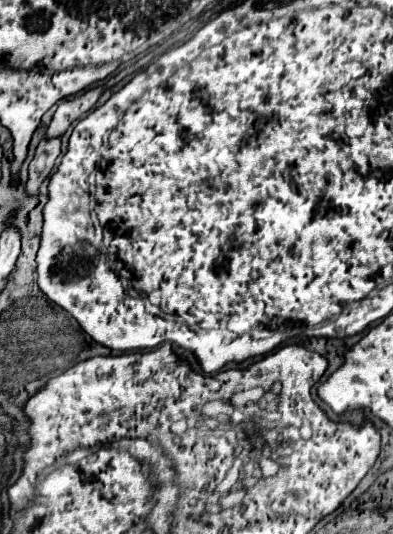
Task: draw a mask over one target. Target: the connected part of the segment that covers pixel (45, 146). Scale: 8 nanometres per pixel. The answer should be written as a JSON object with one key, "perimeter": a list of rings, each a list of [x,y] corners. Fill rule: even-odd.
{"perimeter":[[[44,138],[38,144],[34,160],[30,162],[30,176],[28,176],[28,184],[26,184],[26,192],[30,196],[38,194],[38,188],[40,188],[42,180],[50,176],[58,154],[60,154],[60,138]]]}

